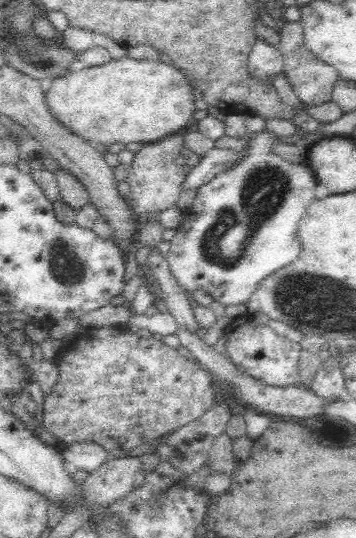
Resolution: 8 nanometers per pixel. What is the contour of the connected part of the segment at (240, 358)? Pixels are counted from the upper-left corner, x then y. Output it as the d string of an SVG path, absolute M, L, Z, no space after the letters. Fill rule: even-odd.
M250 314L235 317L225 327L224 348L228 358L250 376L270 386L299 384L300 343L292 342L274 332L268 325L258 324Z

